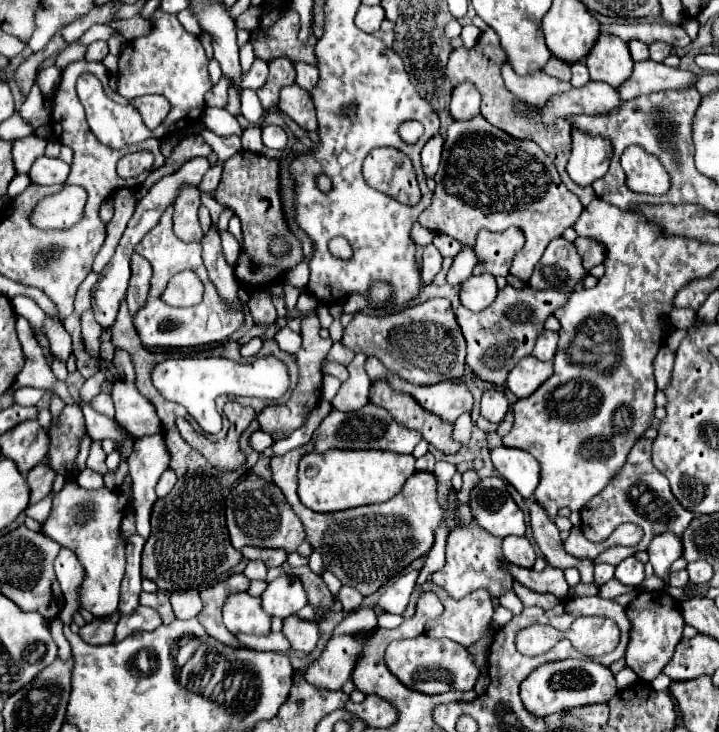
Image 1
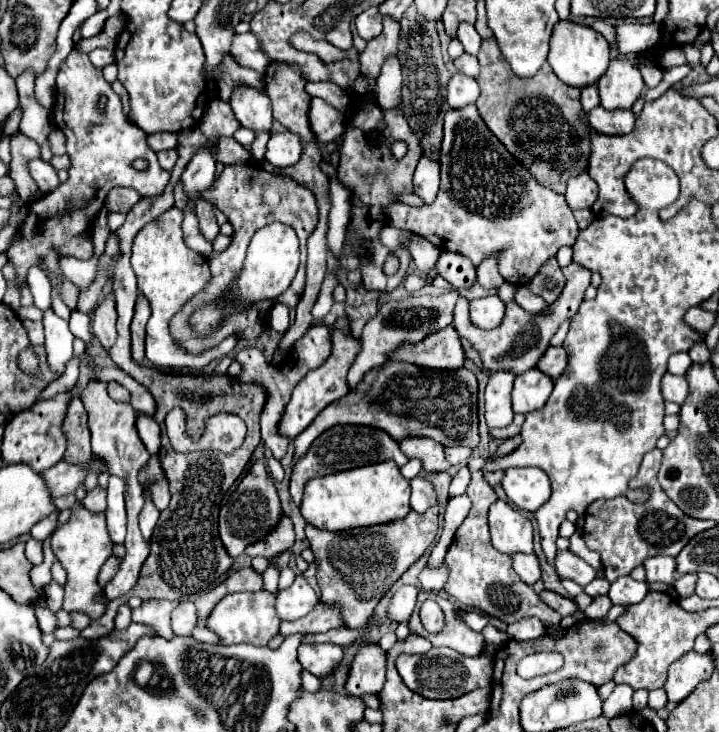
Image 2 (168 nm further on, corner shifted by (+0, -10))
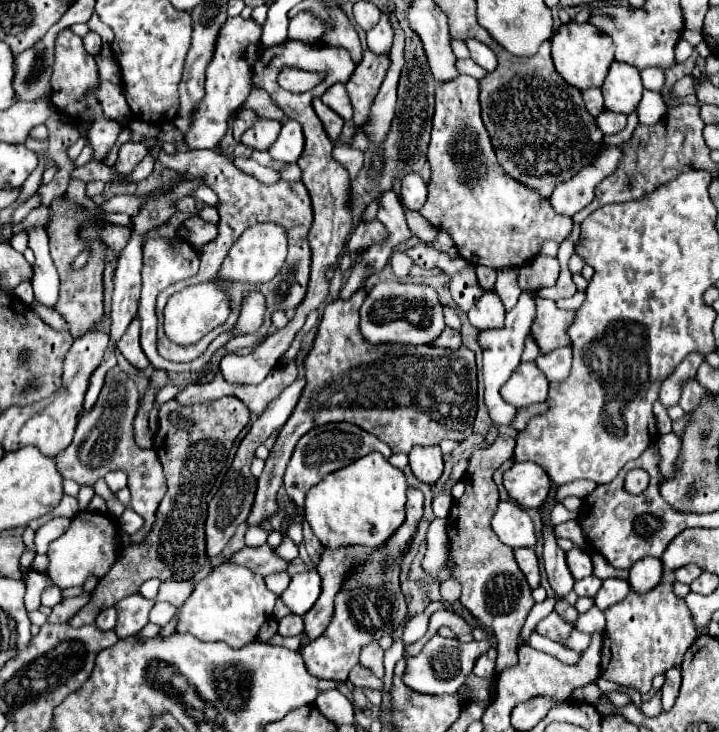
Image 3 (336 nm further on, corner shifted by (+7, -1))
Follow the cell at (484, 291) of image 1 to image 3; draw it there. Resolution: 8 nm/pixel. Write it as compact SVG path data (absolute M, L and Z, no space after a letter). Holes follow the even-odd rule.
M485 291L467 315L469 315L469 321L473 327L495 329L495 327L503 327L505 307L495 291Z

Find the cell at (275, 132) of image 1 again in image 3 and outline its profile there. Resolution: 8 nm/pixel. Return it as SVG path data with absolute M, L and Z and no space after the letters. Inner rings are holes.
M287 121L281 127L277 143L269 147L269 155L281 163L295 163L303 151L303 131L297 121Z

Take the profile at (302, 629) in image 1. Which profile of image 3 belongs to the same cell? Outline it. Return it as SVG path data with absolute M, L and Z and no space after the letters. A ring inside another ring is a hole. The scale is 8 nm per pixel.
M415 487L407 489L407 517L405 523L389 537L387 549L377 551L371 555L371 561L347 579L345 587L337 597L335 615L325 629L325 633L305 647L299 649L307 671L319 679L333 679L333 681L347 681L349 671L359 663L359 651L363 645L371 643L373 639L381 639L383 635L391 635L399 625L407 619L407 603L399 589L399 563L403 559L403 551L411 543L411 537L417 531L417 523L423 515L423 493Z

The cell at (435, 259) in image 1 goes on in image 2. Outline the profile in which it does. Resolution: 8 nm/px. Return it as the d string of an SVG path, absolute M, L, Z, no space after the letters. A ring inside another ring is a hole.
M416 234L408 236L404 248L412 254L416 268L424 274L428 274L432 270L432 266L436 264L436 260L440 256L438 248L432 248L432 244L428 244L428 240L424 240L422 236L416 236Z

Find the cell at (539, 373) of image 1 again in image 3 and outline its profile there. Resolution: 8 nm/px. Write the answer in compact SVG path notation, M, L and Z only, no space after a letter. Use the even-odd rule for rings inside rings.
M521 363L511 379L501 387L501 397L513 407L527 407L547 399L549 381L535 363Z

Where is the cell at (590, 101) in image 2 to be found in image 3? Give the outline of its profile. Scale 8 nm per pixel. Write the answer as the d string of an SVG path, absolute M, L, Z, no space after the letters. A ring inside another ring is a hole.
M589 87L589 89L583 89L581 91L583 95L583 101L585 101L585 107L591 115L597 115L601 113L605 107L603 107L603 97L601 97L601 89L599 87Z

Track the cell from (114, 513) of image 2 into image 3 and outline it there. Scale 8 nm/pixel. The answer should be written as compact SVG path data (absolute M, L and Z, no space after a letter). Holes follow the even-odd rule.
M111 471L105 475L105 483L109 485L109 489L113 493L117 493L119 489L123 489L127 485L127 475L123 471Z

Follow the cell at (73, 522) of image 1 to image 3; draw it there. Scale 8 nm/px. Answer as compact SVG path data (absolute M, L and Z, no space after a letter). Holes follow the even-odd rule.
M79 511L71 519L71 527L61 537L49 543L49 551L47 551L49 577L61 589L83 585L89 575L95 575L99 579L105 577L119 555L113 547L113 539L115 539L115 521L111 517L93 511Z

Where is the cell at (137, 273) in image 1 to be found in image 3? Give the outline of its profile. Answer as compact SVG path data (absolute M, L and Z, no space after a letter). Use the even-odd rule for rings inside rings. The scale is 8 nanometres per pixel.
M133 319L129 323L125 335L117 341L117 349L137 369L145 369L149 365L149 359L145 359L145 353L139 347L139 319Z

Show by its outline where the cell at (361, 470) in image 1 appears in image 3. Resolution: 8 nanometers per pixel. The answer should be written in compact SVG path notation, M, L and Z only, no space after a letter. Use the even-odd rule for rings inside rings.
M369 453L359 461L333 471L305 495L305 519L323 545L371 545L385 543L405 521L405 473L393 467L381 453Z

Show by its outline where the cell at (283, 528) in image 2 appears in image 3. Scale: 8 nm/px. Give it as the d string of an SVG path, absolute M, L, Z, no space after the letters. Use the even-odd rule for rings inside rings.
M359 287L349 299L337 299L329 303L323 311L323 319L315 337L315 345L305 357L305 377L307 387L297 403L297 409L283 425L275 447L271 449L269 459L265 461L265 469L257 483L257 495L253 503L253 511L247 519L247 525L263 525L271 515L279 511L277 505L277 489L283 485L283 473L287 463L293 455L297 441L313 427L347 421L355 423L361 429L373 433L375 437L383 439L393 453L409 453L413 445L437 445L443 439L463 441L473 433L473 421L477 411L477 369L475 369L475 355L461 347L461 349L441 349L433 345L369 345L357 331L359 321L359 307L365 301L365 287Z

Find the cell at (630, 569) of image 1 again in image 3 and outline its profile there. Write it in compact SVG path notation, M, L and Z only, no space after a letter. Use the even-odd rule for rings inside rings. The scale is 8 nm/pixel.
M611 577L611 579L605 579L599 593L595 595L595 605L605 611L607 607L615 605L617 601L623 601L625 595L631 591L631 585L627 579L617 579L617 577Z

